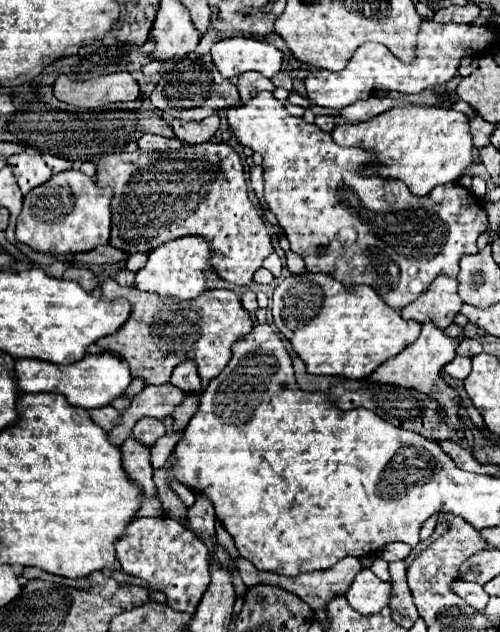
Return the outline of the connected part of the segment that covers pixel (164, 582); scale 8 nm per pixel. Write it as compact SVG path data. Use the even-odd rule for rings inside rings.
M139 517L125 531L125 539L117 541L117 559L125 573L147 581L153 589L167 595L177 611L195 613L205 587L209 585L209 549L197 535L191 535L181 523L169 517Z

